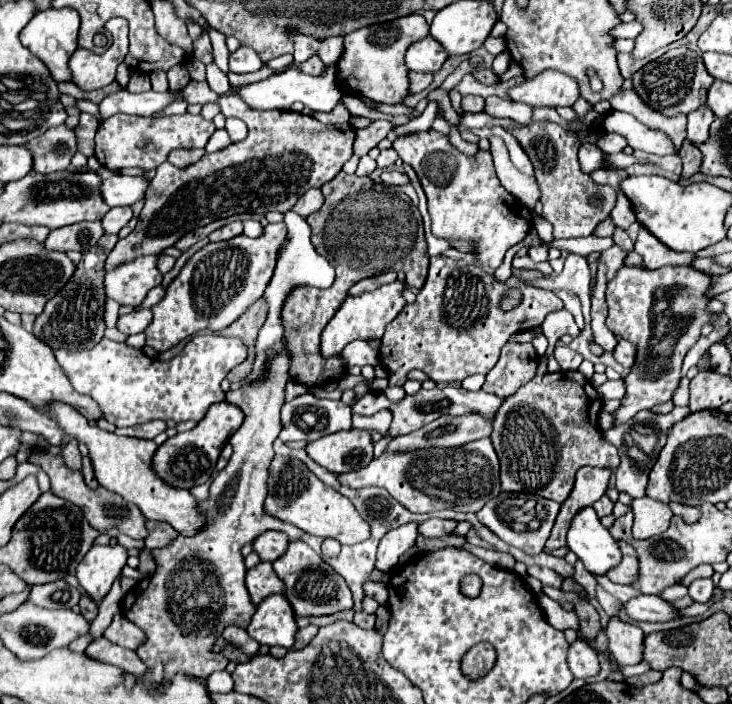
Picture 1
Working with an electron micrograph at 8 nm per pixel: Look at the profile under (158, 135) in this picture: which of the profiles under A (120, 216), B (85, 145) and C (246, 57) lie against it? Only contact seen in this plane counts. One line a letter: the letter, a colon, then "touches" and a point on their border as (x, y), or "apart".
A: apart
B: touches (94, 137)
C: apart

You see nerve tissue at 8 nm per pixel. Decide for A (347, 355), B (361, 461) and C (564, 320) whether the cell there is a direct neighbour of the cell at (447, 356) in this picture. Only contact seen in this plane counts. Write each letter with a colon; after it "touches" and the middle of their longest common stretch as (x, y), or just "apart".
A: touches (378, 355)
B: apart
C: touches (550, 313)

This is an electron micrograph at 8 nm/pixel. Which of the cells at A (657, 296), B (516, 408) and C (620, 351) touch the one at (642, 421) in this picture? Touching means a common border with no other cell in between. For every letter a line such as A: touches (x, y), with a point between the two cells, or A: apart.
A: touches (631, 417)
B: touches (616, 449)
C: apart

